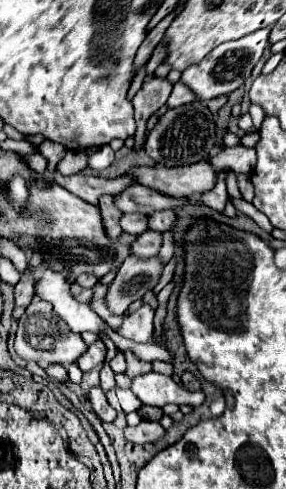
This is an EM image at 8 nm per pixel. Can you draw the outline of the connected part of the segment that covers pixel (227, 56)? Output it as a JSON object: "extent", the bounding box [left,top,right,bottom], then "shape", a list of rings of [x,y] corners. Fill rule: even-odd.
{"extent":[180,28,270,100],"shape":[[[262,28],[240,40],[232,40],[232,42],[224,42],[224,44],[216,46],[202,62],[188,66],[182,72],[180,82],[186,84],[200,100],[210,100],[210,98],[234,92],[238,86],[244,84],[244,80],[250,76],[254,64],[260,60],[262,50],[268,44],[268,34],[270,34],[270,28]]]}

